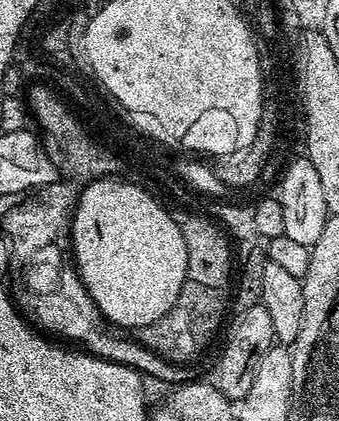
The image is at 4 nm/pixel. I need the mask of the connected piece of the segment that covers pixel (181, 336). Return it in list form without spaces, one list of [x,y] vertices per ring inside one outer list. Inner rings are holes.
[[[187,279],[180,286],[180,294],[176,294],[176,302],[156,322],[148,322],[148,326],[137,329],[137,343],[143,344],[152,354],[170,364],[198,366],[198,363],[219,347],[228,324],[228,296],[221,288],[204,286],[200,282]]]

